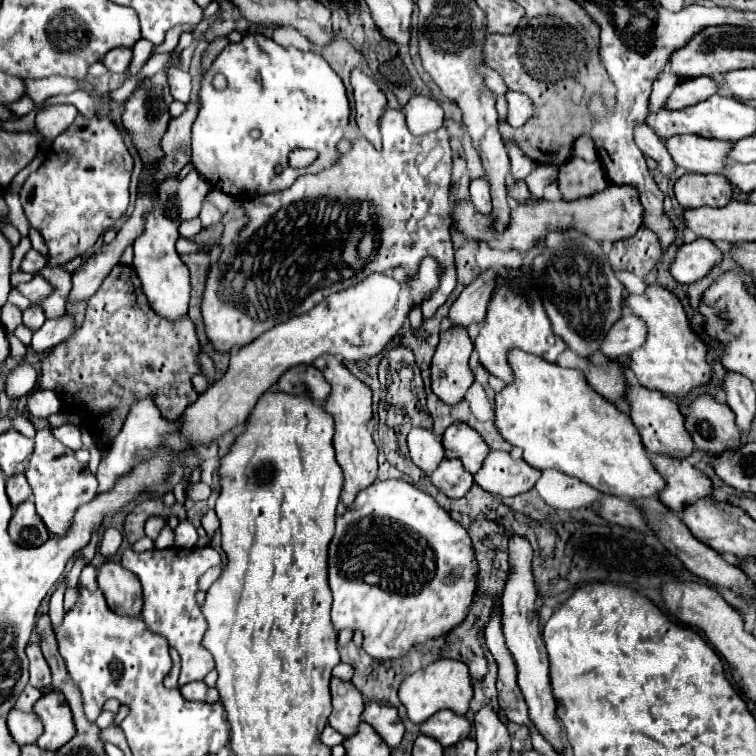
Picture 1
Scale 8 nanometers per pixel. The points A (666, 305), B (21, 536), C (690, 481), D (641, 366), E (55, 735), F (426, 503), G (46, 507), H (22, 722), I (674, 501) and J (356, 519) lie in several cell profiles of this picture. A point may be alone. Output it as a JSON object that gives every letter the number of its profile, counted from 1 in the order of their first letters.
{"A":1,"B":2,"C":3,"D":1,"E":4,"F":5,"G":6,"H":7,"I":3,"J":5}

